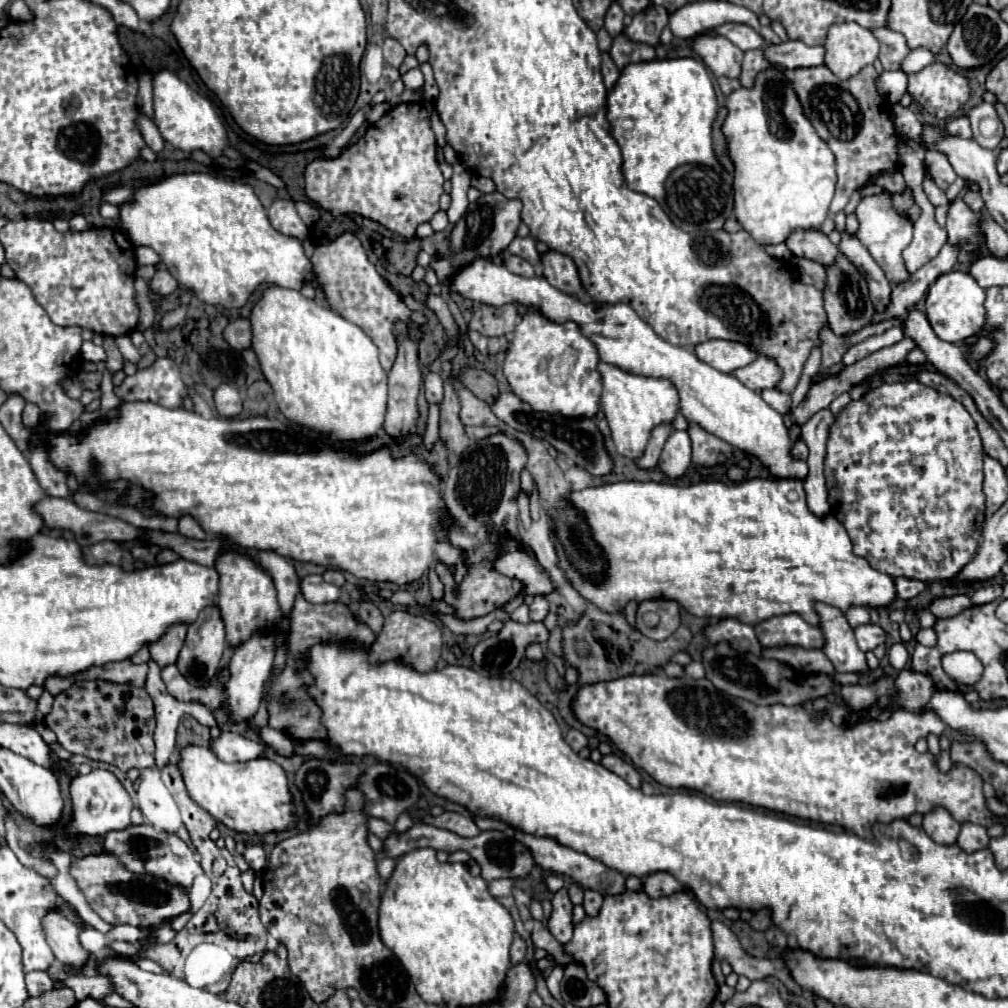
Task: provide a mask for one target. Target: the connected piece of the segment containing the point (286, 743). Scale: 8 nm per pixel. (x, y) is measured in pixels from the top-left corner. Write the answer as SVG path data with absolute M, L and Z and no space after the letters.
M265 727L265 729L255 729L255 733L259 733L259 737L279 755L283 757L293 757L295 755L295 749L293 749L293 741L281 733L281 731L275 731L271 727Z

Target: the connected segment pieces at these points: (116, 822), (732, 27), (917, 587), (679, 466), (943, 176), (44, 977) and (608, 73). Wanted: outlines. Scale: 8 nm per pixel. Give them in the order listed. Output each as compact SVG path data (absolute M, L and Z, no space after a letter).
M93 769L89 775L79 775L71 783L71 801L73 801L73 823L65 825L67 835L105 835L113 829L125 829L131 819L129 813L133 809L133 801L119 779L105 769Z
M725 23L725 25L719 25L719 27L715 27L711 33L729 39L729 41L735 43L741 51L759 49L759 47L765 45L765 41L763 41L761 35L757 35L751 27L739 25L739 23Z
M897 577L895 579L895 587L897 587L897 595L901 599L911 599L915 595L919 595L929 583L927 581L917 581L917 579L905 579L905 577Z
M673 431L663 447L659 469L671 477L679 479L691 467L691 439L687 431Z
M927 151L925 153L925 169L927 173L931 175L931 179L935 181L937 187L941 187L943 191L955 181L955 171L953 167L949 165L947 157L941 155L941 153L935 153L935 151Z
M31 971L25 975L25 981L27 981L29 997L39 997L41 993L53 987L53 979L45 971Z
M603 53L601 73L603 73L603 79L605 79L605 87L611 91L613 85L617 83L617 79L619 79L619 69L617 69L617 65L613 63L613 59L609 57L609 53Z

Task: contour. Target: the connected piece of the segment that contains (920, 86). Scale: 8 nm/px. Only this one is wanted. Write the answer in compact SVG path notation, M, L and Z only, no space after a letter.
M931 63L927 67L923 67L919 73L913 73L909 75L909 85L907 85L907 93L917 101L921 103L921 107L931 113L933 117L937 119L949 119L953 117L961 105L967 103L969 99L969 77L965 77L963 73L943 65L943 63Z

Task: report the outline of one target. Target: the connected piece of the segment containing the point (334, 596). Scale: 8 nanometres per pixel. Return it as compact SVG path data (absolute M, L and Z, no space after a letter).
M321 575L303 577L301 593L311 603L333 603L333 601L339 601L339 597L341 597L341 589L323 581Z

